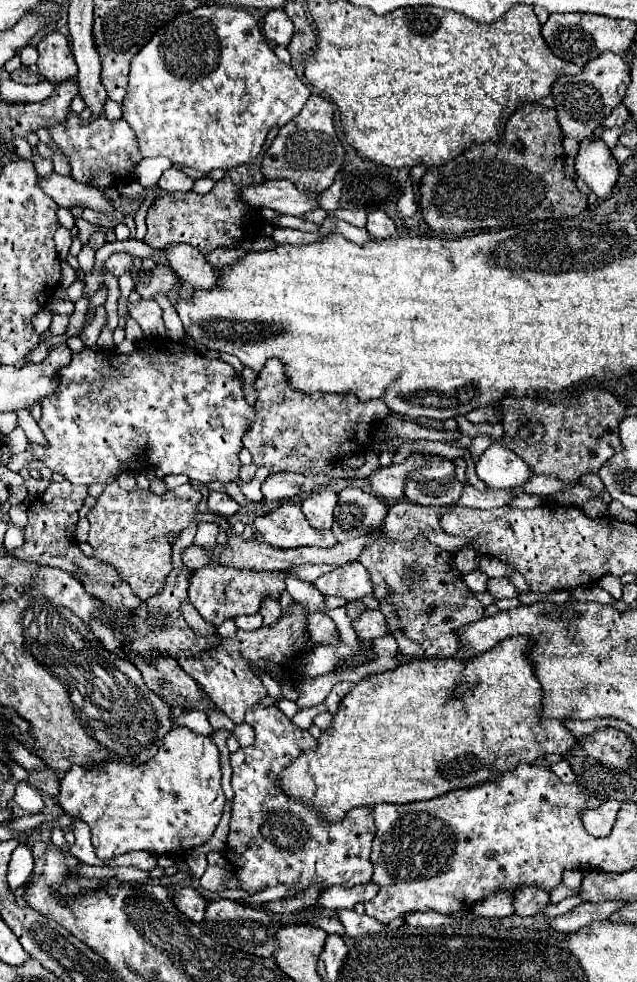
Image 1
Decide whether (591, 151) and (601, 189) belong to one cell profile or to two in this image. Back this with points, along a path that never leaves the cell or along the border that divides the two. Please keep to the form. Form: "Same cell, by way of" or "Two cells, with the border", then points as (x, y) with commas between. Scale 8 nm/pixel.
Same cell, by way of (588, 166)

